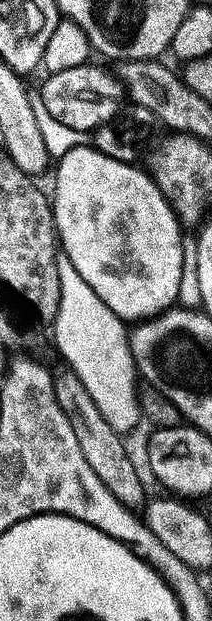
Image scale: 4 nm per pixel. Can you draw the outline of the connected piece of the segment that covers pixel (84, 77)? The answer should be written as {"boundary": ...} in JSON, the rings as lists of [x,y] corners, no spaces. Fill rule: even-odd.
{"boundary":[[[88,64],[81,68],[69,68],[65,72],[47,74],[44,77],[41,97],[48,110],[49,116],[65,128],[73,128],[77,132],[90,135],[112,121],[113,114],[119,110],[119,101],[124,101],[125,91],[123,83],[114,73],[101,70],[96,64]]]}

